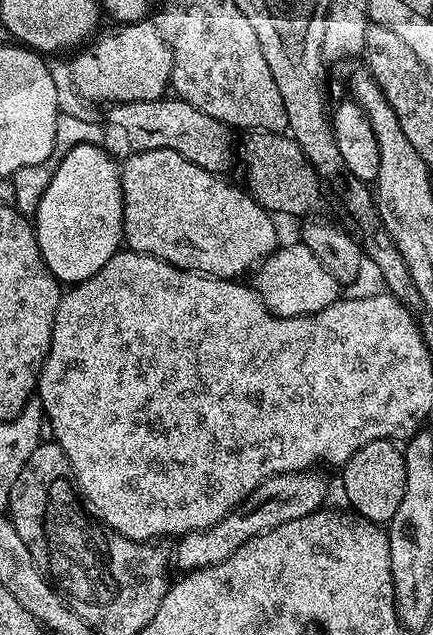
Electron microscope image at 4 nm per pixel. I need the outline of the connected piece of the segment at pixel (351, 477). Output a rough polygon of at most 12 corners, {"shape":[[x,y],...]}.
{"shape":[[397,441],[364,444],[341,467],[357,517],[389,524],[404,496]]}

